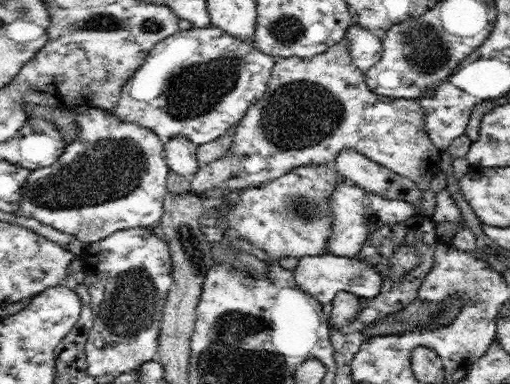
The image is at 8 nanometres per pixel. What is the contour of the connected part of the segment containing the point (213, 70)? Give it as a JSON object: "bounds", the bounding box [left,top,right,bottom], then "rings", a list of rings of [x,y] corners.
{"bounds":[113,27,275,145],"rings":[[[215,27],[192,28],[177,31],[145,57],[143,65],[126,81],[113,112],[121,121],[136,123],[153,130],[165,144],[177,136],[188,137],[195,145],[216,140],[225,135],[229,127],[237,123],[247,109],[266,93],[269,78],[275,64],[273,56],[262,53],[254,43],[245,42],[235,35]]]}

